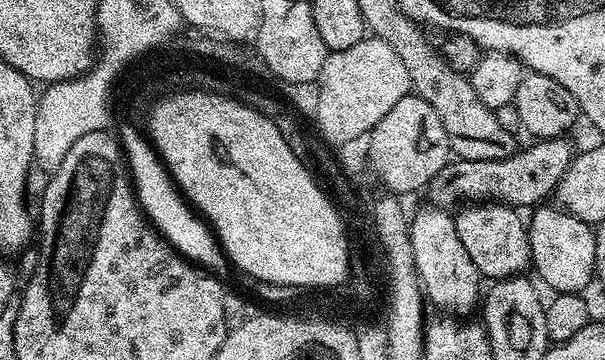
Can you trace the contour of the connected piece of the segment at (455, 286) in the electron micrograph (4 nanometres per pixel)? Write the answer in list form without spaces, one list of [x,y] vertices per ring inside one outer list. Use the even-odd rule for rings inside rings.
[[[440,205],[425,206],[417,215],[413,214],[410,224],[411,248],[414,249],[414,264],[420,274],[420,284],[424,297],[442,306],[442,311],[452,312],[457,316],[469,316],[473,309],[478,309],[483,298],[483,279],[479,268],[475,268],[471,256],[467,256],[467,248],[463,248],[463,240],[459,240],[459,232],[453,223],[454,215]]]

